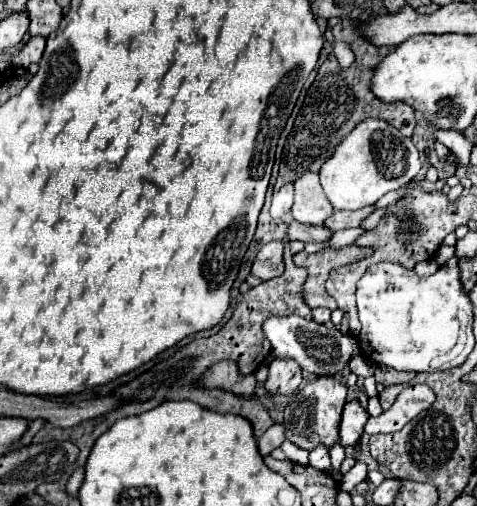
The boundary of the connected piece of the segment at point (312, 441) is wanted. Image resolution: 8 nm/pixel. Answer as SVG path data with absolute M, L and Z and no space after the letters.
M316 377L310 381L302 391L298 391L292 401L284 409L284 429L286 439L300 449L312 451L318 445L332 447L338 443L338 423L342 419L342 409L346 405L346 391L348 387L334 377Z

